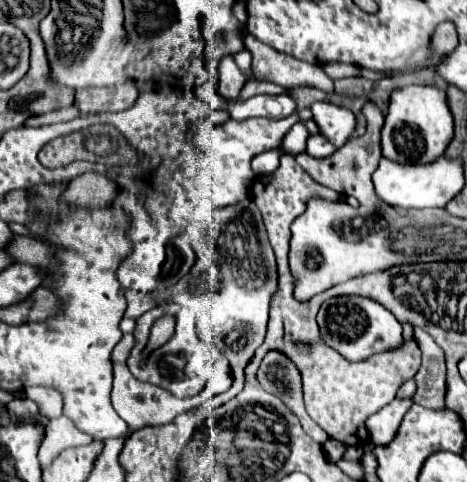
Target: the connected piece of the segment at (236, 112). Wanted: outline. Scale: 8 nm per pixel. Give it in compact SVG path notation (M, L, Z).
M262 94L252 96L246 102L238 102L238 104L230 104L230 102L224 102L224 98L218 98L212 110L220 110L220 108L226 108L230 112L230 118L234 120L252 118L252 116L280 120L290 116L296 110L296 104L288 94Z

